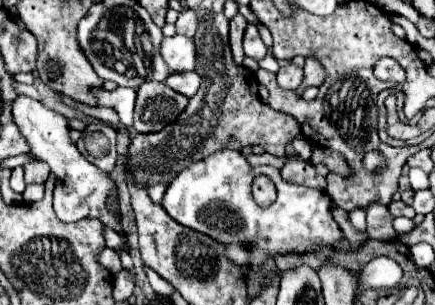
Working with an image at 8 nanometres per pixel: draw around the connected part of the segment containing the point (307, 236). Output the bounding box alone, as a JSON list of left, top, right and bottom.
[161,150,343,268]

